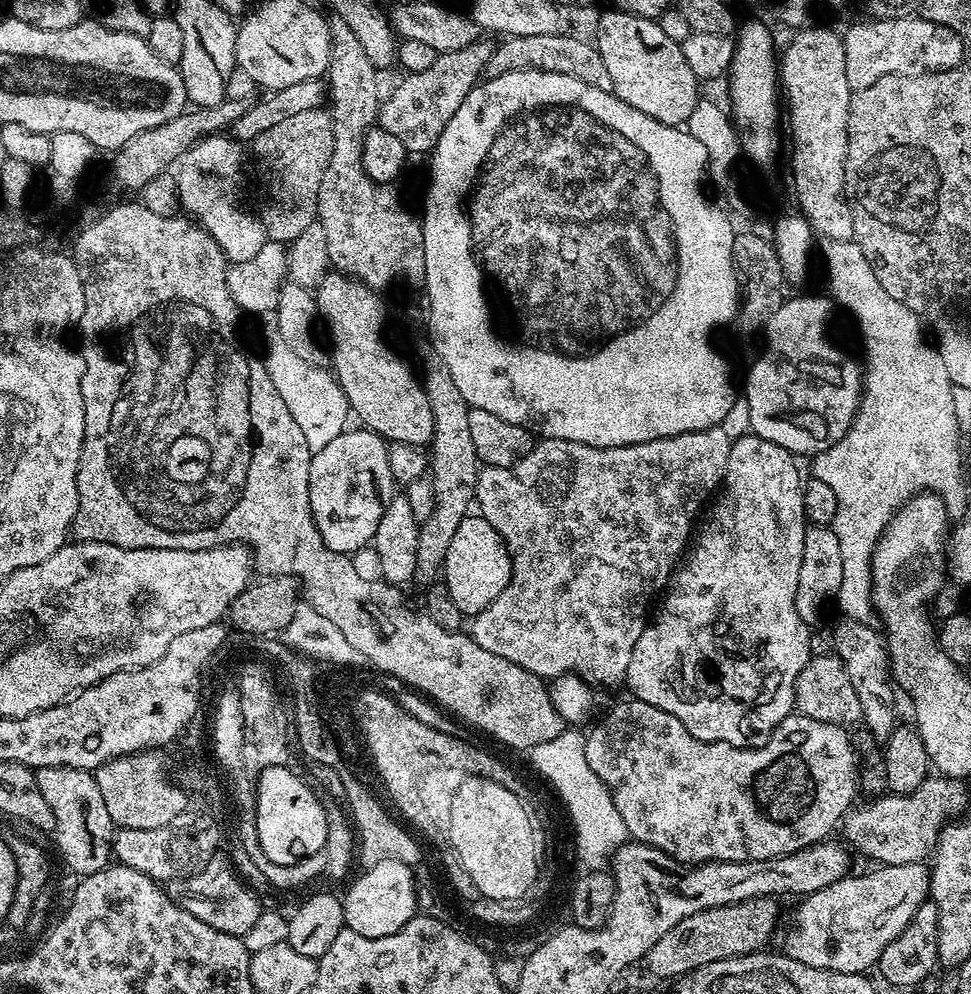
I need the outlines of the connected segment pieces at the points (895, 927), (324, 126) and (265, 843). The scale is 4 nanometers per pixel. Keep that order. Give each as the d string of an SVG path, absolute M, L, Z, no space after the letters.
M922 862L918 863L903 863L902 866L894 866L893 864L879 865L873 867L874 870L868 871L866 874L849 874L839 879L838 882L831 883L830 886L823 887L822 890L814 891L810 895L803 897L799 901L798 916L800 918L800 926L794 929L785 948L786 954L792 960L796 960L806 966L814 966L815 969L824 969L832 973L854 973L861 975L867 973L868 968L872 969L879 963L881 954L886 950L886 946L892 944L897 938L905 933L909 922L913 920L914 914L920 909L930 896L931 891L931 873L929 867Z
M324 108L303 111L287 118L278 126L258 134L250 144L256 155L256 172L264 191L264 205L258 215L267 232L267 239L289 245L306 226L317 223L320 211L320 187L326 178L330 158L334 154L334 122L331 111Z
M283 764L264 768L257 782L258 840L266 858L273 862L294 864L307 861L327 849L327 815L317 793L296 771Z

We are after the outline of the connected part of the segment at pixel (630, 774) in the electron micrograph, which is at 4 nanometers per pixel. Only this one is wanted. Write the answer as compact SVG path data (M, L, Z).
M640 698L640 700L632 700L629 704L624 704L621 708L614 709L612 717L608 720L608 737L604 737L600 732L594 733L590 738L588 736L586 751L588 759L592 761L596 769L596 773L600 775L604 785L612 791L612 797L626 822L631 839L633 841L635 839L641 840L641 845L651 846L670 854L670 858L674 858L679 864L695 866L698 864L714 864L716 862L738 862L739 864L775 862L804 848L806 838L798 838L796 834L792 834L786 828L768 824L758 814L758 810L756 810L756 806L754 806L754 802L750 798L748 782L750 782L750 776L752 776L752 770L754 770L756 762L764 760L762 748L732 748L729 744L707 744L702 742L698 738L694 738L694 734L690 734L690 730L686 730L686 726L682 726L682 722L678 722L678 718L674 718L674 714L666 714L666 710L658 710L658 706L649 704L647 699Z

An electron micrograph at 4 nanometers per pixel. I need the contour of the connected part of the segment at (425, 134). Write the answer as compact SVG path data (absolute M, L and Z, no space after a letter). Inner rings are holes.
M477 42L462 50L439 53L430 70L407 73L403 77L405 80L389 96L387 93L381 103L379 127L384 128L386 134L394 134L394 138L398 138L398 142L402 142L410 154L431 153L438 138L442 138L442 130L446 130L450 118L458 114L458 106L462 106L473 88L481 83L493 51L492 44Z

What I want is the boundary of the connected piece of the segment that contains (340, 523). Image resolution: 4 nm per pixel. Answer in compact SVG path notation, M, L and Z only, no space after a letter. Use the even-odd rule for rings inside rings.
M356 426L346 430L328 442L326 446L315 449L310 466L310 510L326 546L345 554L353 554L360 548L369 547L376 539L376 531L382 522L385 509L393 499L392 463L388 453L389 441L371 428Z

